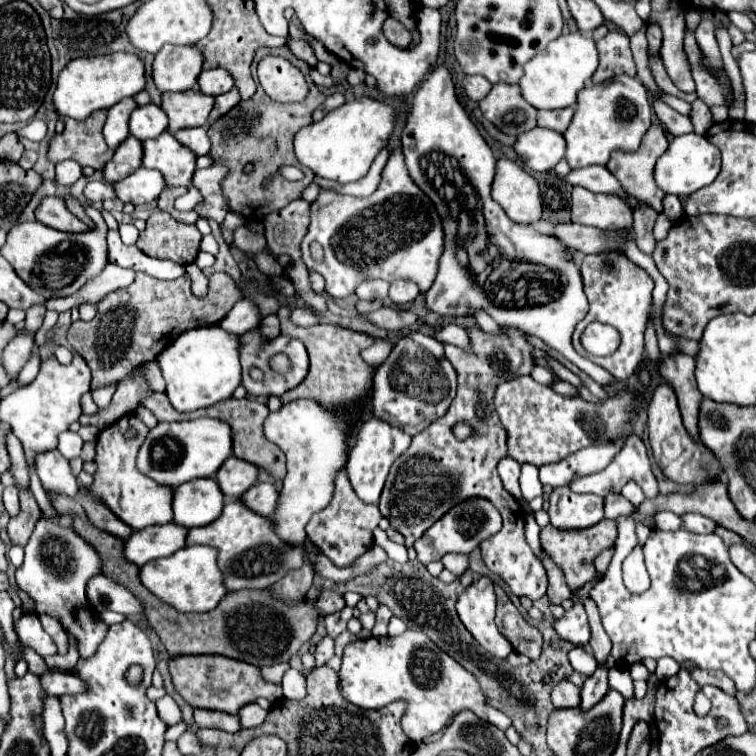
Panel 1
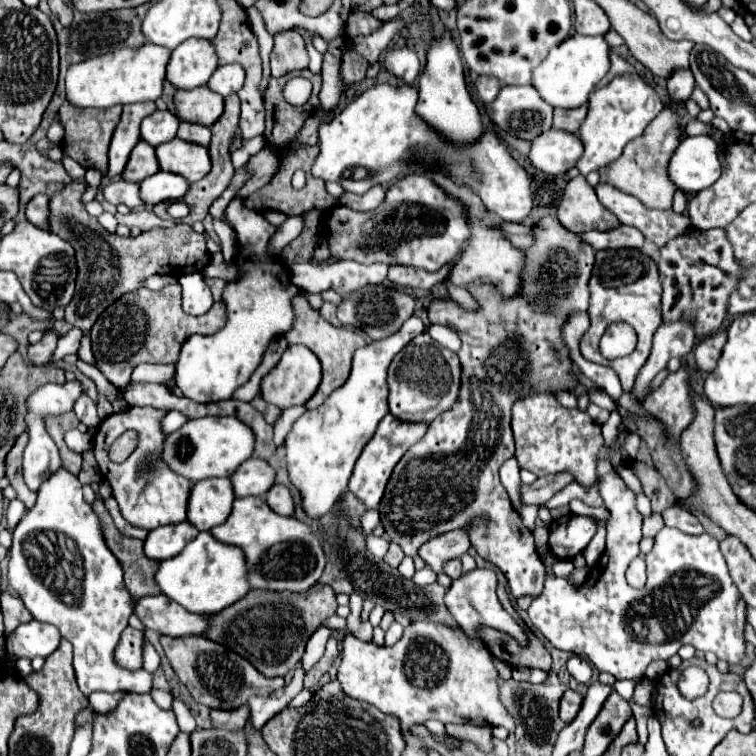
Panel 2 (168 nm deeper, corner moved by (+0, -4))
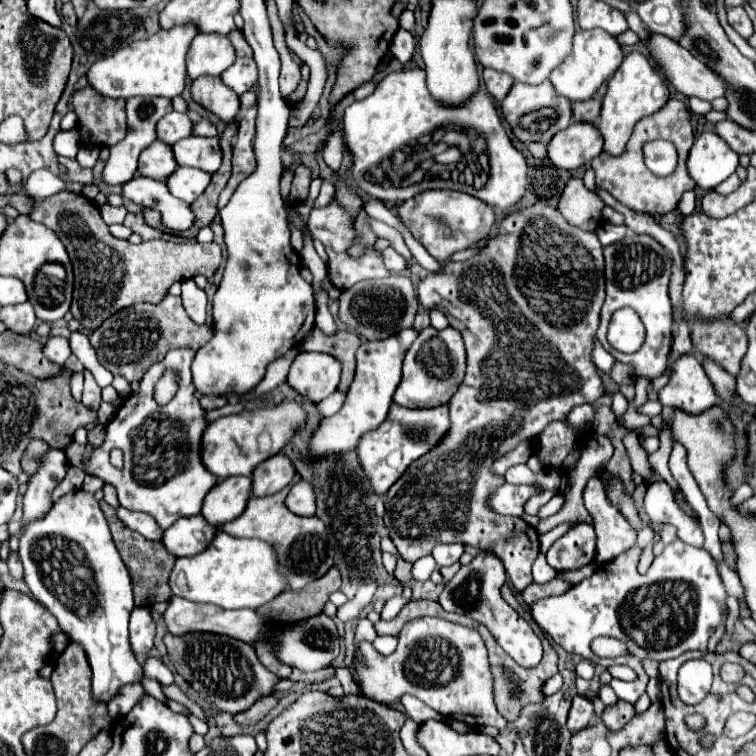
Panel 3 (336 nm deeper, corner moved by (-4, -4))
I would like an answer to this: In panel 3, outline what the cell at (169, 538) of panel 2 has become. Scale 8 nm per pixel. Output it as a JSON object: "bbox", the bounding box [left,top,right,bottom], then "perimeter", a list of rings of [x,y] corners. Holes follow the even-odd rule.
{"bbox":[162,516,216,556],"perimeter":[[[202,516],[180,518],[164,530],[162,542],[172,556],[194,556],[208,546],[214,532],[216,528],[208,526]]]}

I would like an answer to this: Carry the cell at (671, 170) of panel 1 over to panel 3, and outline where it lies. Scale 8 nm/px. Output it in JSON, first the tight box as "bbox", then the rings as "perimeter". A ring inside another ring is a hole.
{"bbox":[686,132,738,190],"perimeter":[[[702,132],[686,160],[690,178],[704,190],[714,190],[738,166],[738,154],[714,132]]]}

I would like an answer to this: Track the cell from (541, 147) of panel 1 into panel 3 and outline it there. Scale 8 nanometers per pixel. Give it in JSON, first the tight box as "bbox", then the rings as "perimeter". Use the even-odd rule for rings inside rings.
{"bbox":[548,122,602,170],"perimeter":[[[574,122],[548,142],[548,160],[560,170],[576,170],[602,152],[600,132],[592,124]]]}

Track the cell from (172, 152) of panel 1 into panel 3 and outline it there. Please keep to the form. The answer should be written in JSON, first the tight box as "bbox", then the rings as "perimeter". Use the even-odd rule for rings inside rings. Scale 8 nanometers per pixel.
{"bbox":[174,136,222,174],"perimeter":[[[188,136],[178,140],[174,146],[174,158],[178,166],[192,166],[200,168],[208,174],[214,174],[220,168],[222,152],[218,146],[218,138],[204,138],[204,136]]]}

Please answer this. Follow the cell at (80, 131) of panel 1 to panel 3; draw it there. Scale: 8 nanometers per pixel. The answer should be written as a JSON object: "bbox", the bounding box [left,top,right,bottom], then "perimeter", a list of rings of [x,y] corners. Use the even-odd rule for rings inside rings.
{"bbox":[72,86,126,146],"perimeter":[[[86,86],[74,92],[72,110],[78,116],[78,132],[84,146],[114,146],[126,134],[126,110],[120,98],[104,98]]]}

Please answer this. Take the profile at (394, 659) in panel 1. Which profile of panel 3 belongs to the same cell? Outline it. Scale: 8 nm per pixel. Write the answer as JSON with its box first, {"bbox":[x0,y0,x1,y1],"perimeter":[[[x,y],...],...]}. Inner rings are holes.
{"bbox":[354,616,508,728],"perimeter":[[[424,616],[404,624],[396,652],[384,656],[370,642],[360,642],[358,652],[362,660],[354,660],[354,670],[362,696],[380,704],[392,704],[410,694],[444,718],[466,722],[472,728],[508,728],[508,720],[494,704],[494,678],[484,640],[476,630]]]}

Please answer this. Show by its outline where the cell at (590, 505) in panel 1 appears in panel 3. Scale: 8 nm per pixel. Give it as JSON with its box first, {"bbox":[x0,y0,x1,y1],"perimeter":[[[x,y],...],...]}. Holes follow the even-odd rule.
{"bbox":[546,523,596,572],"perimeter":[[[580,523],[571,528],[564,536],[560,536],[548,550],[546,558],[548,558],[548,564],[552,568],[556,568],[558,572],[566,572],[566,570],[572,570],[572,568],[580,568],[588,562],[594,560],[594,552],[596,552],[596,534],[593,526],[593,530],[585,523]]]}

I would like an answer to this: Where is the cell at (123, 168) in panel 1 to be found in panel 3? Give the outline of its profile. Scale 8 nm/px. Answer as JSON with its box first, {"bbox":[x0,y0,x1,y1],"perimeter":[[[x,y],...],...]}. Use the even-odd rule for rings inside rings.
{"bbox":[138,140,178,180],"perimeter":[[[160,140],[142,150],[138,160],[138,174],[154,180],[166,180],[178,168],[172,148]]]}

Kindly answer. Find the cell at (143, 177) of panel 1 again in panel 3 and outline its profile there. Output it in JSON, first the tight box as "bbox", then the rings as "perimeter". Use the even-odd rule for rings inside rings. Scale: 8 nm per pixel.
{"bbox":[166,168,210,204],"perimeter":[[[176,168],[168,178],[166,186],[174,198],[180,198],[188,204],[192,204],[208,186],[210,174],[204,174],[196,168]]]}

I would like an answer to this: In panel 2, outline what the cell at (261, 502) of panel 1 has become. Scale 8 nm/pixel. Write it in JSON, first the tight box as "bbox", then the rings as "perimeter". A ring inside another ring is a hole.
{"bbox":[264,484,296,516],"perimeter":[[[282,484],[272,486],[272,490],[264,498],[274,512],[278,512],[282,516],[294,516],[294,508],[296,508],[294,498],[286,486],[282,486]]]}

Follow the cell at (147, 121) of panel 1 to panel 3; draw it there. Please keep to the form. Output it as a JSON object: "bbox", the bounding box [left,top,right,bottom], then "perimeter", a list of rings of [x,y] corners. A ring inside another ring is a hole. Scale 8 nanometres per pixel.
{"bbox":[156,112,192,146],"perimeter":[[[170,112],[170,114],[162,116],[156,124],[158,140],[162,140],[164,144],[170,144],[170,146],[174,142],[182,140],[184,136],[190,136],[190,132],[192,132],[192,122],[186,112]]]}

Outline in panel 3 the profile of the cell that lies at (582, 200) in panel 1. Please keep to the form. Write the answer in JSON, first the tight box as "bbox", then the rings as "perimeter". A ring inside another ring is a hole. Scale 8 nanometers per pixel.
{"bbox":[558,178,604,232],"perimeter":[[[570,178],[558,204],[558,210],[566,222],[586,232],[594,232],[604,224],[602,208],[604,202],[582,184],[582,178]]]}

